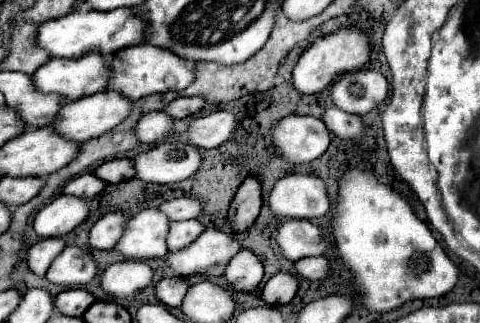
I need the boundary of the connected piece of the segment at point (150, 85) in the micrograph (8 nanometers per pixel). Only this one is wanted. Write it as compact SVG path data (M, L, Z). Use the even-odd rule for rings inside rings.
M144 42L138 46L128 46L110 58L110 78L106 90L114 90L128 100L140 100L144 96L166 90L184 90L186 86L190 86L192 80L194 80L194 64L190 60L178 58L168 50Z

